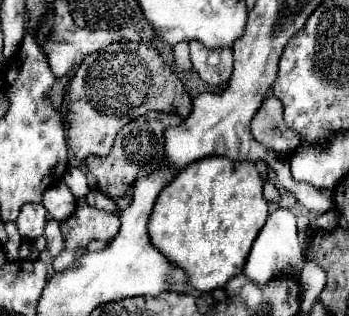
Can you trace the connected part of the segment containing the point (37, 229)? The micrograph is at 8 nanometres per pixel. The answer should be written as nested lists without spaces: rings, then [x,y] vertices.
[[[27,203],[17,217],[17,229],[21,237],[33,243],[37,237],[43,235],[43,227],[47,223],[47,211],[41,203]]]

